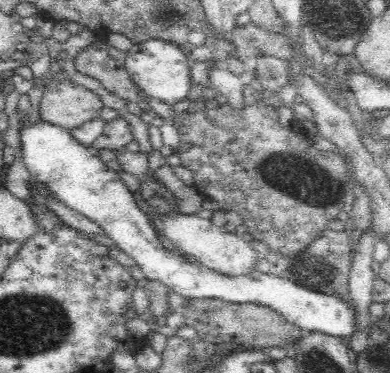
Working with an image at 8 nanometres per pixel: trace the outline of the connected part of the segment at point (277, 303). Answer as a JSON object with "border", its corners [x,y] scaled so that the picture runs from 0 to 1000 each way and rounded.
{"border":[[[41,292],[46,303],[46,359],[49,359],[49,378],[51,378],[51,394],[54,394],[54,410],[56,410],[56,432],[62,442],[67,445],[67,453],[77,461],[77,475],[87,483],[97,483],[100,488],[115,491],[118,501],[131,517],[138,517],[141,525],[154,536],[162,539],[179,560],[192,560],[200,566],[200,571],[208,571],[210,576],[218,576],[226,582],[226,587],[233,587],[246,598],[256,611],[259,619],[277,633],[292,651],[318,673],[318,678],[328,678],[338,694],[344,694],[346,708],[364,721],[369,729],[369,737],[382,751],[400,751],[410,759],[418,759],[421,764],[431,767],[436,780],[449,780],[451,786],[459,786],[462,791],[469,791],[477,799],[487,802],[523,802],[523,799],[559,799],[590,812],[662,812],[672,818],[685,818],[687,823],[695,823],[703,834],[710,834],[733,861],[741,861],[749,871],[756,871],[759,877],[772,877],[772,882],[785,882],[787,887],[805,887],[805,890],[826,890],[836,898],[854,898],[856,903],[900,903],[903,887],[908,887],[908,839],[903,828],[903,818],[882,810],[882,804],[872,802],[872,794],[856,794],[846,788],[828,788],[810,777],[790,775],[785,769],[769,767],[762,756],[744,753],[741,748],[728,748],[721,743],[713,743],[708,737],[697,735],[679,735],[677,729],[651,724],[644,735],[636,737],[618,737],[618,740],[579,740],[569,737],[567,732],[559,732],[556,727],[549,727],[544,721],[533,721],[531,716],[523,716],[513,702],[497,700],[497,697],[477,697],[469,689],[467,678],[459,678],[454,670],[433,670],[428,662],[415,660],[415,649],[403,635],[400,617],[390,609],[390,601],[385,592],[379,592],[379,582],[374,582],[374,574],[364,568],[364,563],[354,555],[354,547],[344,539],[344,531],[338,528],[338,515],[328,507],[328,501],[308,483],[303,480],[303,469],[297,461],[287,453],[277,453],[277,445],[264,434],[256,421],[251,421],[251,413],[241,399],[231,397],[226,389],[210,389],[203,378],[195,378],[190,373],[190,365],[182,359],[182,349],[164,346],[162,340],[154,340],[149,335],[133,335],[133,330],[123,330],[121,324],[113,324],[108,316],[90,327],[77,327],[72,308],[56,306],[49,292]]]}

